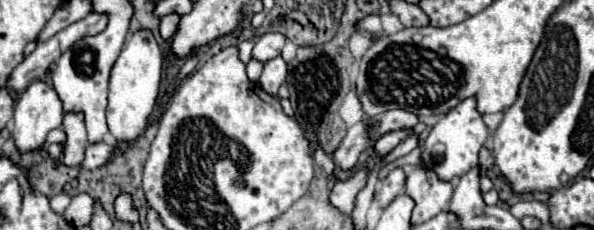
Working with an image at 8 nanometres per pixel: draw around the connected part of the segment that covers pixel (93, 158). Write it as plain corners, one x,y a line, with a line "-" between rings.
96,142
96,144
88,144
86,146
86,156
82,160
82,168
88,168
88,170
94,170
98,166
104,166
106,162
110,162
112,158
112,152
114,148
112,146
106,146
104,142

